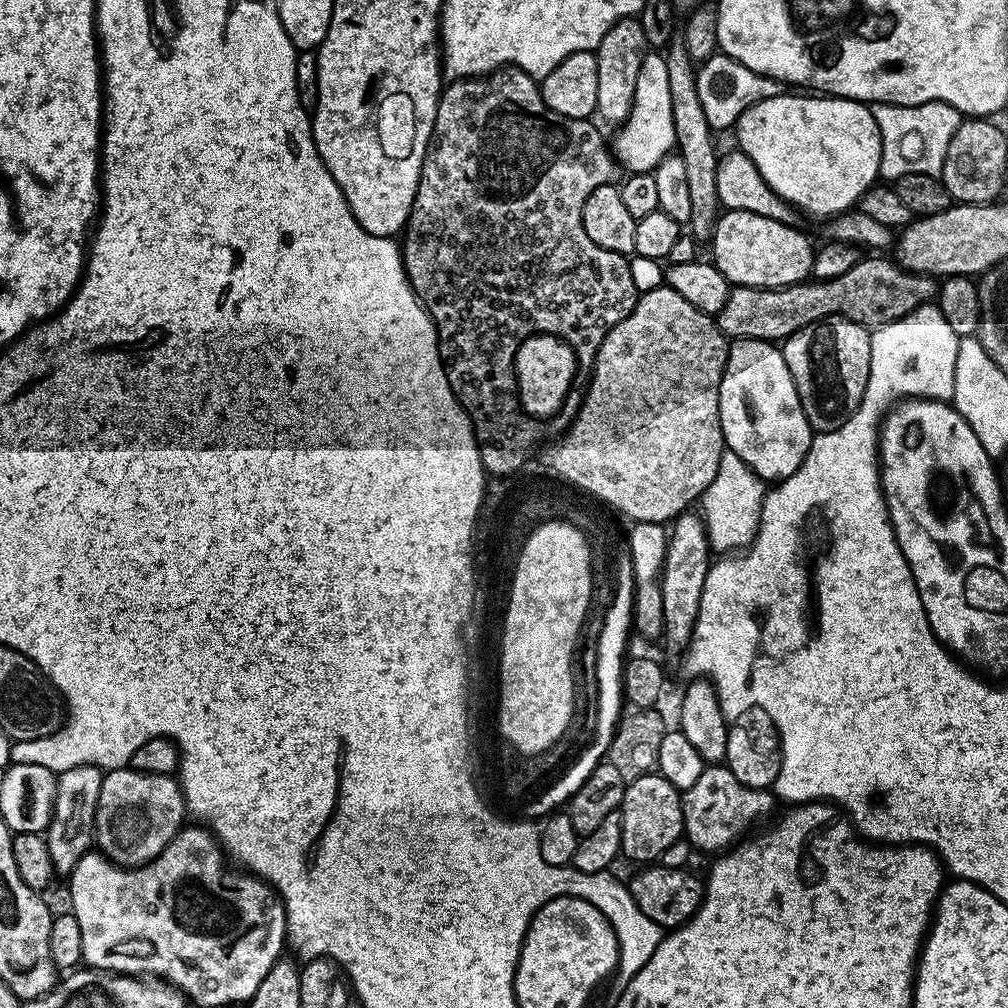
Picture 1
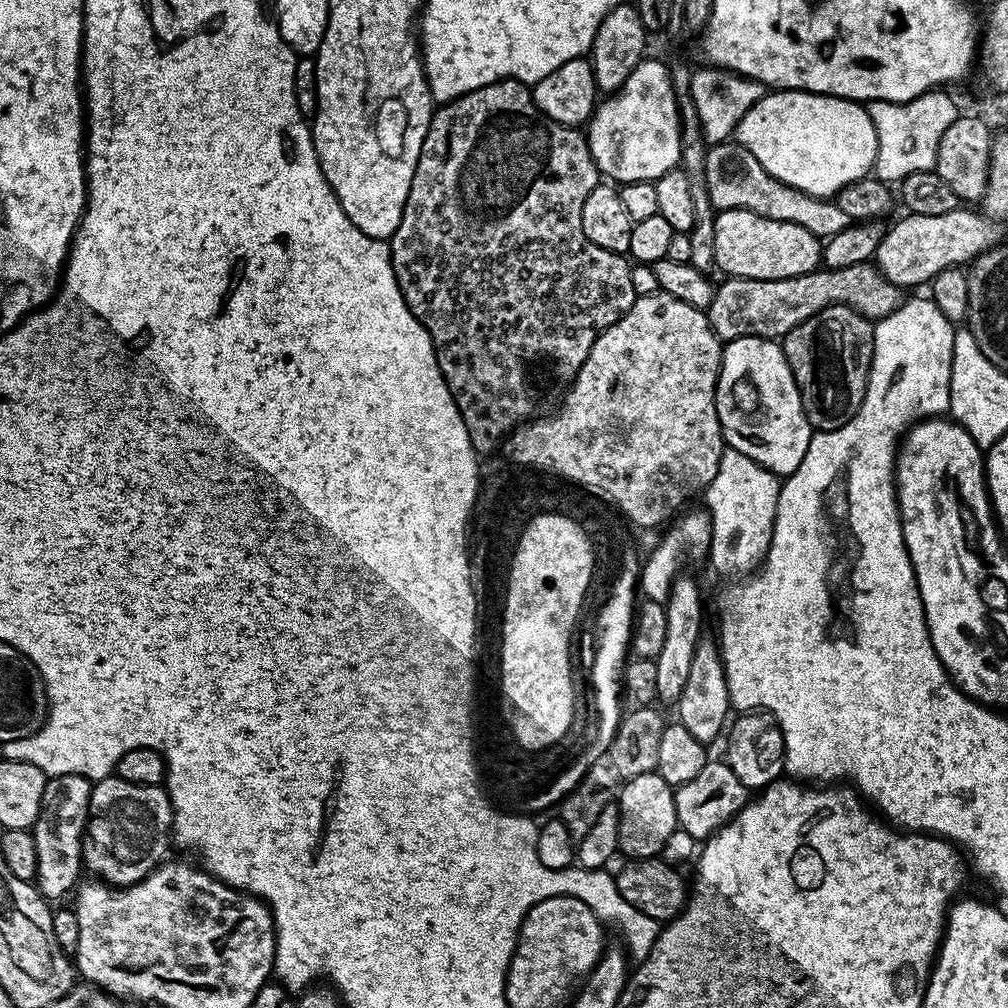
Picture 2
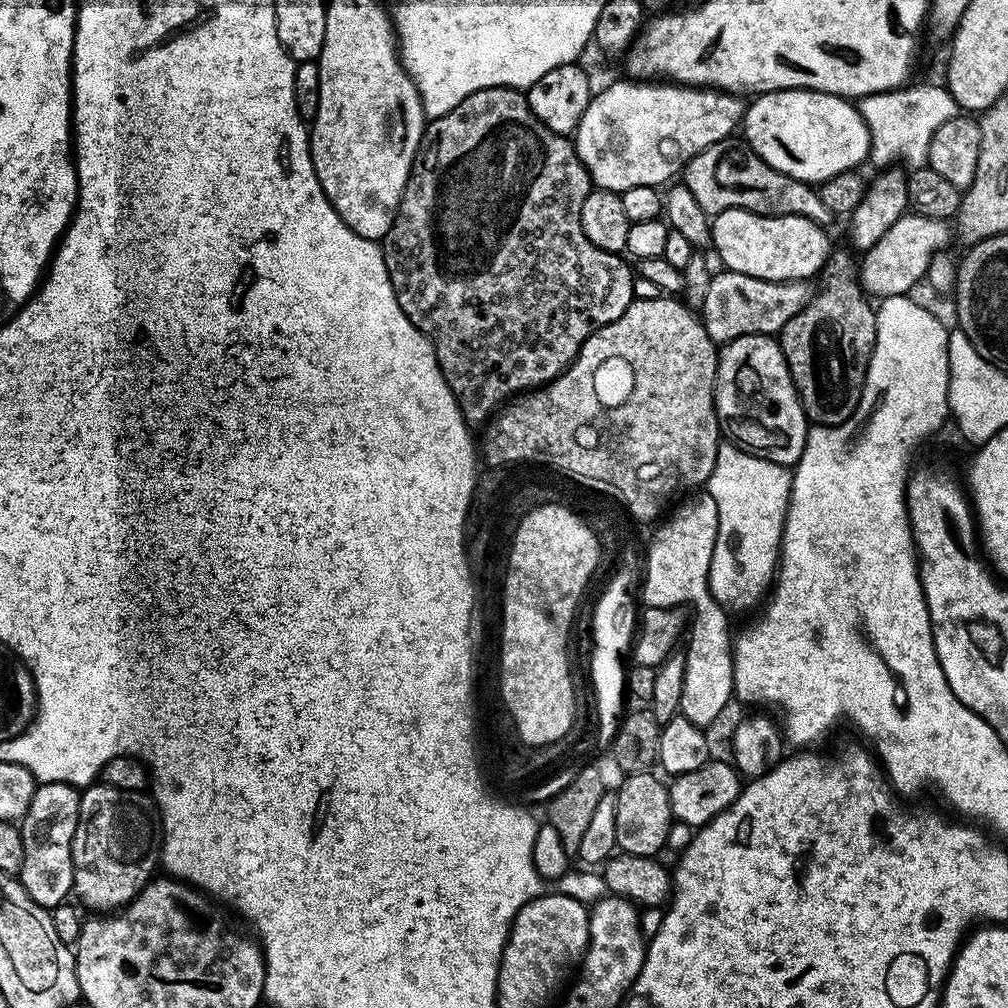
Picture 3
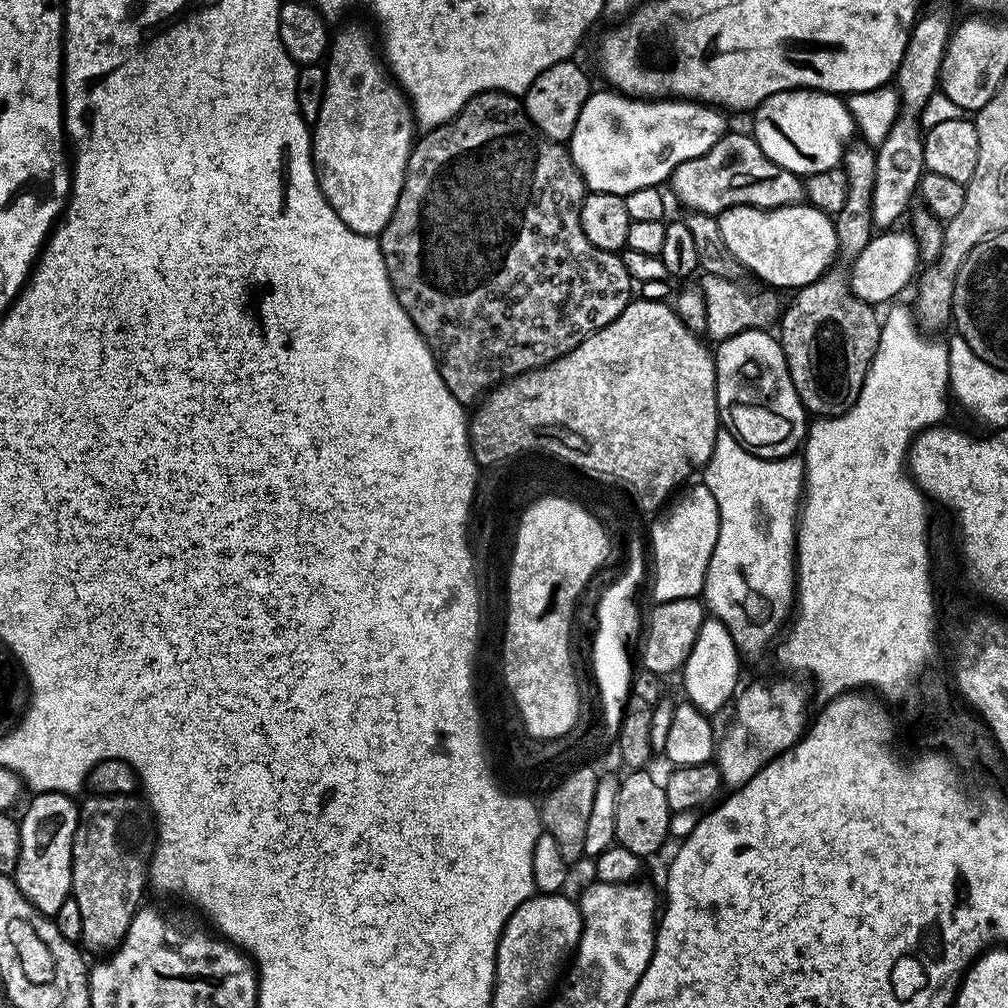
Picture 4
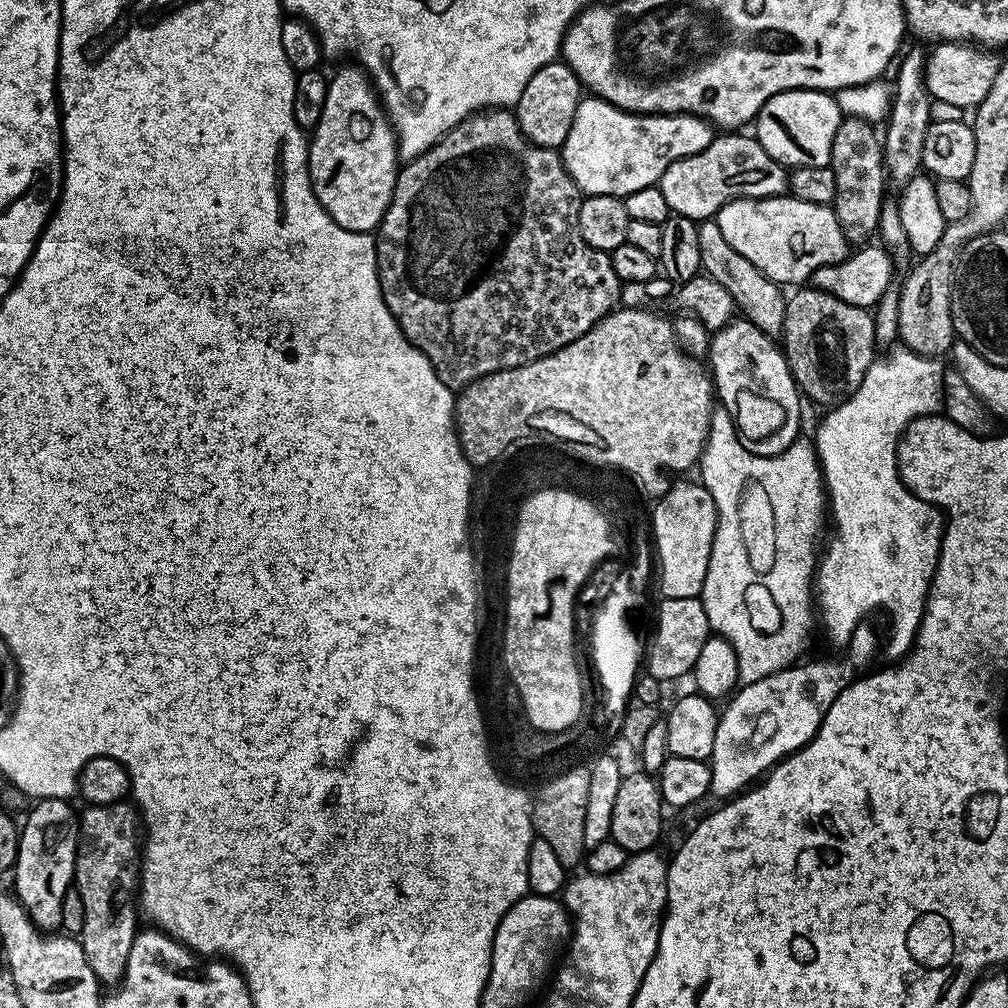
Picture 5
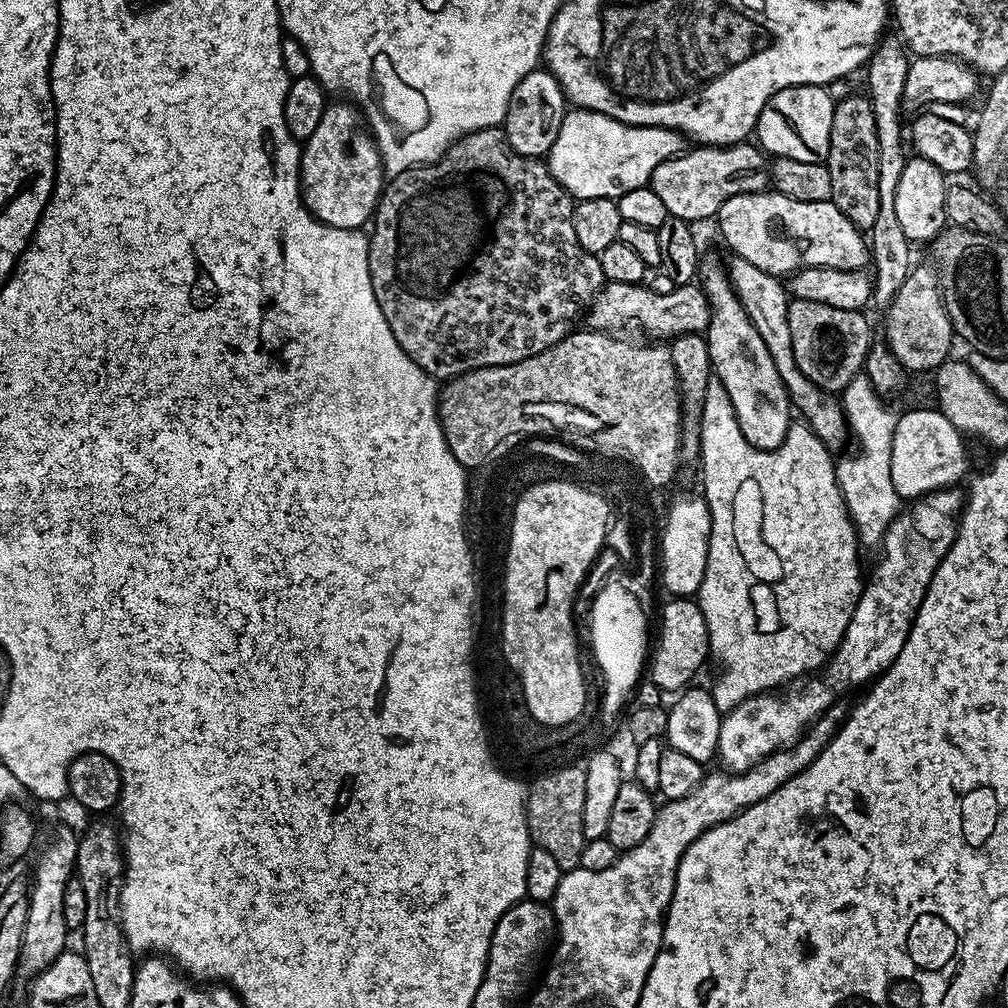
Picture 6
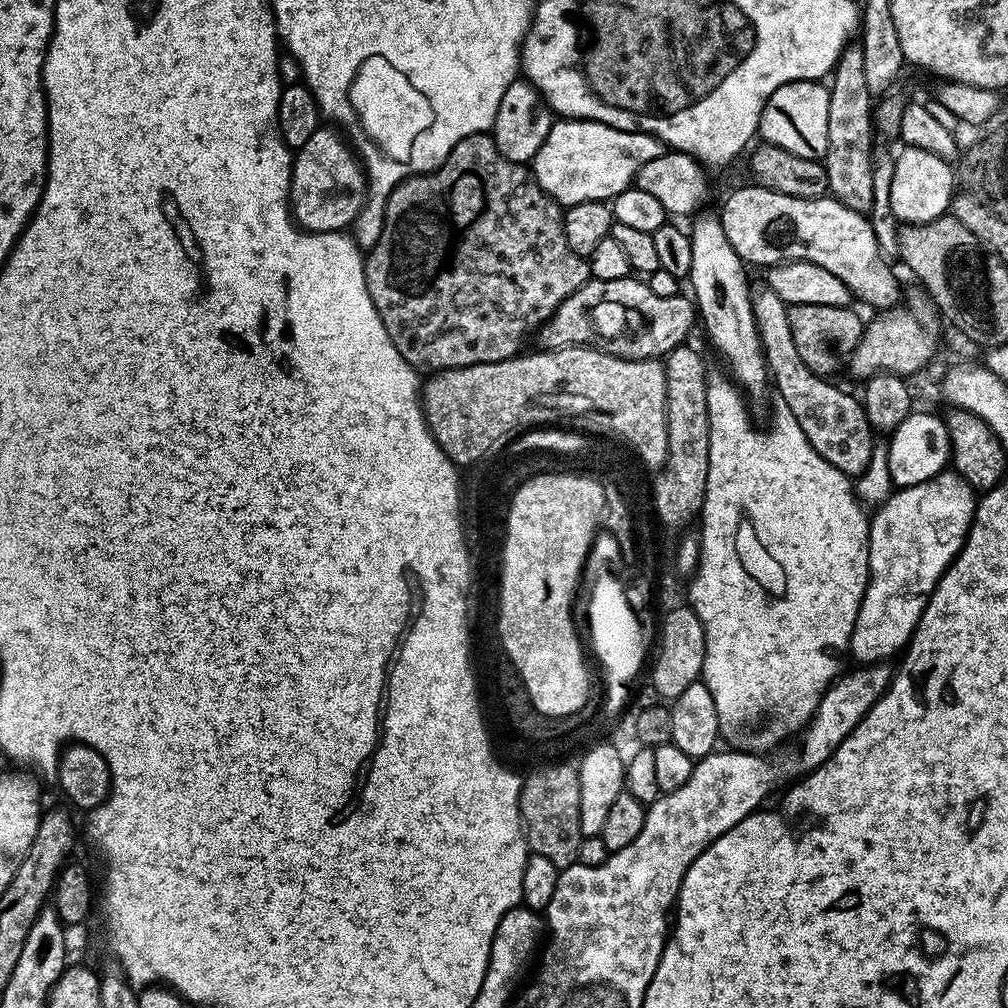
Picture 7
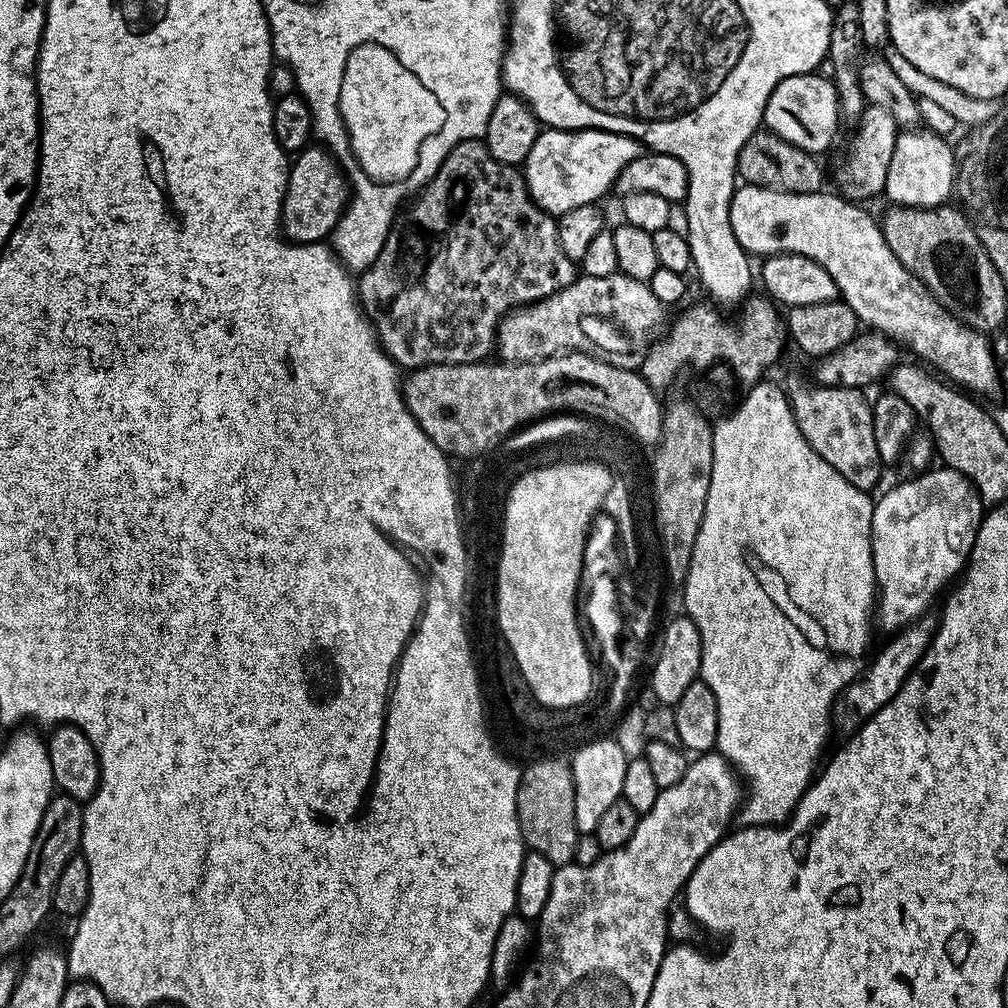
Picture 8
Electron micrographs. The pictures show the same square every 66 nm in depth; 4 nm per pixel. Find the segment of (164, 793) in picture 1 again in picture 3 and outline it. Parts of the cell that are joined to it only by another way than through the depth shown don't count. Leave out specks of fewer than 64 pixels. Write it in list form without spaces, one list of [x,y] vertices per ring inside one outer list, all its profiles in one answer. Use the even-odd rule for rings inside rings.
[[[103,782],[95,783],[80,793],[80,821],[72,847],[72,886],[85,909],[112,914],[125,908],[153,879],[152,871],[160,864],[164,824],[155,799],[147,791],[118,790]]]

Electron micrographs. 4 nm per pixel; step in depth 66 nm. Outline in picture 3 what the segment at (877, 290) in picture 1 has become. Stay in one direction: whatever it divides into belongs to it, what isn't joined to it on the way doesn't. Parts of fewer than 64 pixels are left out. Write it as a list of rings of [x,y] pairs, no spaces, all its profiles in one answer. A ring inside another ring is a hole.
[[[717,271],[710,282],[710,290],[706,290],[702,309],[704,329],[718,346],[743,336],[775,337],[794,314],[810,303],[814,295],[812,286],[807,280],[763,280],[750,274]]]

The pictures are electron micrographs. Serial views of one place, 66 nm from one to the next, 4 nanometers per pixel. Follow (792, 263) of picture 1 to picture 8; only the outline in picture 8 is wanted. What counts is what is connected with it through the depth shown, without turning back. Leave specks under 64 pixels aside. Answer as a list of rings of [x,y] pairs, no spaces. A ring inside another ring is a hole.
[[[744,184],[737,187],[732,196],[730,226],[734,230],[734,238],[738,238],[745,252],[753,257],[767,258],[777,256],[779,252],[789,252],[818,262],[818,266],[822,266],[826,274],[834,278],[839,299],[848,304],[850,310],[854,310],[857,321],[865,329],[879,332],[880,335],[887,336],[889,340],[895,340],[901,345],[909,344],[913,354],[921,356],[916,358],[933,369],[941,368],[936,370],[943,373],[953,385],[972,394],[994,391],[1002,384],[1002,377],[998,365],[996,366],[998,360],[989,337],[985,333],[975,332],[973,328],[966,327],[958,317],[945,310],[933,298],[929,288],[917,276],[910,274],[910,270],[906,270],[902,262],[898,262],[890,246],[886,246],[886,238],[880,232],[879,223],[875,219],[872,221],[860,208],[863,207],[859,203],[847,200],[840,194],[831,196],[828,190],[794,194]]]

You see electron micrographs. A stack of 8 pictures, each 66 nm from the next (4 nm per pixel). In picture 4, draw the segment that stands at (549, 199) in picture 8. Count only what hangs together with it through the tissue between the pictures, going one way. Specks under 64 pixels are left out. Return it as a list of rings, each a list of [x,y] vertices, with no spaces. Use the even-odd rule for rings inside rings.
[[[593,91],[588,95],[586,106],[582,106],[582,114],[578,114],[578,122],[574,122],[572,139],[566,144],[588,192],[605,192],[625,197],[634,190],[663,185],[663,180],[665,183],[673,170],[682,166],[682,162],[690,162],[690,158],[706,154],[706,150],[717,144],[730,128],[727,118],[724,117],[727,115],[711,104],[675,98],[637,100],[623,92],[607,91]]]

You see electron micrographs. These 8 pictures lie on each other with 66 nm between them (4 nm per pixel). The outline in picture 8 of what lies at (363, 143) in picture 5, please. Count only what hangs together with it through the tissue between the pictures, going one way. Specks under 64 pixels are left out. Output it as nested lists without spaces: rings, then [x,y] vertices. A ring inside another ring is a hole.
[[[309,146],[295,153],[284,186],[284,201],[280,211],[283,235],[294,244],[315,244],[331,237],[340,215],[348,207],[350,184],[338,165],[324,148]]]

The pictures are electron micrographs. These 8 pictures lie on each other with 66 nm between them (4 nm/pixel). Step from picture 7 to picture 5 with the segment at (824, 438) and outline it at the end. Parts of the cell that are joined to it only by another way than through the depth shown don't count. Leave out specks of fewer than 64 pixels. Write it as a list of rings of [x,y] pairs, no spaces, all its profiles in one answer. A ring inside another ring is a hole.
[[[715,219],[699,221],[698,224],[698,251],[702,254],[700,267],[703,275],[714,278],[718,286],[726,286],[726,294],[730,294],[736,302],[737,309],[742,313],[743,319],[748,320],[758,330],[767,336],[776,338],[783,333],[784,319],[786,318],[786,292],[781,285],[774,283],[750,258],[742,258],[726,237],[722,234],[722,226],[718,226]]]

